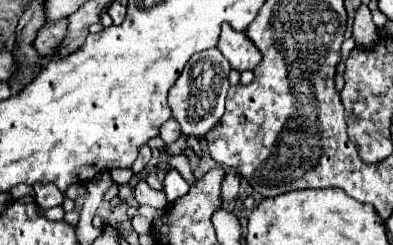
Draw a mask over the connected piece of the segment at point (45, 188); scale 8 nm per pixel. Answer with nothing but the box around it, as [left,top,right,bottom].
[33,184,63,210]

